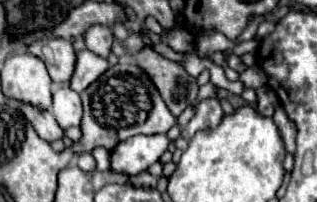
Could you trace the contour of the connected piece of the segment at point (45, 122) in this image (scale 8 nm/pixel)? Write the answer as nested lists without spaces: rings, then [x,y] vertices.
[[[18,103],[18,107],[44,141],[54,143],[58,139],[64,139],[64,129],[56,123],[52,113],[42,111],[42,109],[34,109],[32,105],[22,105],[22,103]]]

